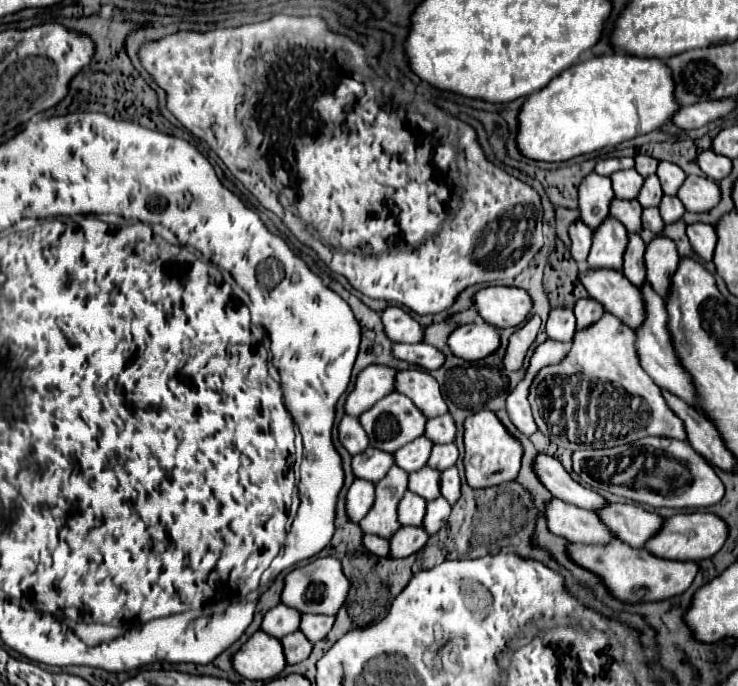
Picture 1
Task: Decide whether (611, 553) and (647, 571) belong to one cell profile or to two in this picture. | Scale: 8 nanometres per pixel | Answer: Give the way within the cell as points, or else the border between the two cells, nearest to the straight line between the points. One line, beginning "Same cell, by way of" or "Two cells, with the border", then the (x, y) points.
Same cell, by way of (629, 564)

